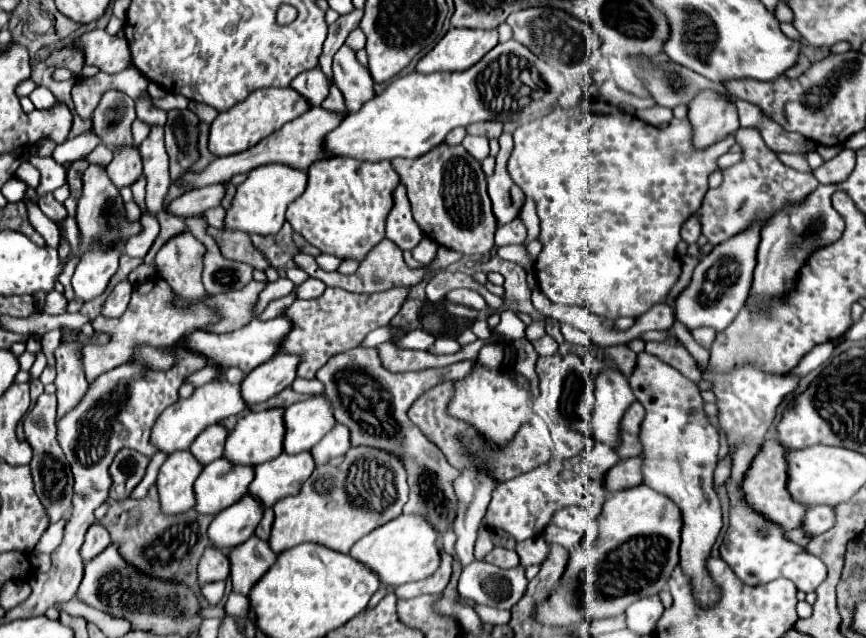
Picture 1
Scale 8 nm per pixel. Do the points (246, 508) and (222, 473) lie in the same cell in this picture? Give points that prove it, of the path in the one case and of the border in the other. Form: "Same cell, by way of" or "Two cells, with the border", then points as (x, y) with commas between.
Two cells, with the border (213, 517), (228, 508), (228, 506), (241, 500), (247, 493)

